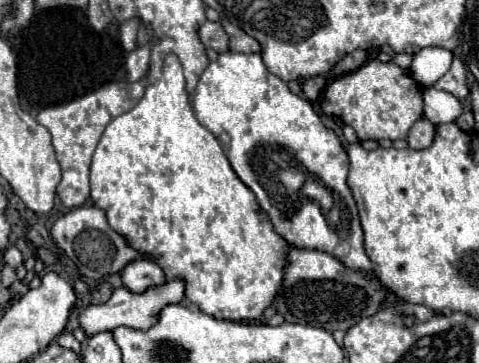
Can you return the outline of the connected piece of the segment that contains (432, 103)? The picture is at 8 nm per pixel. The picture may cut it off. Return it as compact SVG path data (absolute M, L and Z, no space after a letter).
M427 87L423 93L425 101L425 117L433 123L451 123L463 113L463 105L457 97L447 91L439 91L435 87Z

